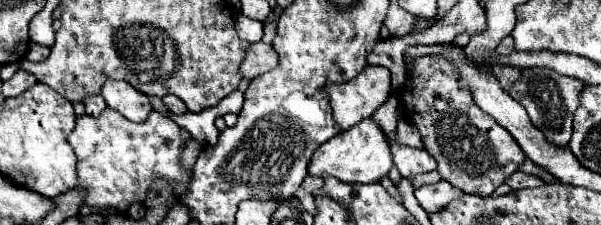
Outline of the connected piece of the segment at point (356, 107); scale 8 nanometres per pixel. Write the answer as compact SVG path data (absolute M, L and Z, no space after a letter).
M365 67L355 79L327 85L329 103L333 109L335 123L341 129L349 129L359 121L373 115L391 91L391 73L387 67Z

